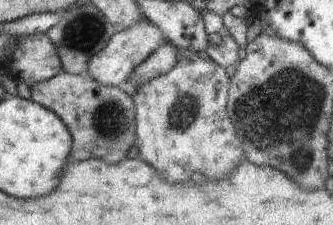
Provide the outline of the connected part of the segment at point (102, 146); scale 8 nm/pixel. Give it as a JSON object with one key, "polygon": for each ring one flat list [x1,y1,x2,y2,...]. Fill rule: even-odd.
{"polygon":[[63,71,55,79,34,84,31,91,31,101,45,109,53,110,67,123,74,139,73,152,69,159,88,159,92,155,98,155,98,158,102,158,106,151,116,151,116,149,128,151,128,149,132,149,132,145,134,145,134,99,124,93,122,88,100,85,88,74,78,75]]}

